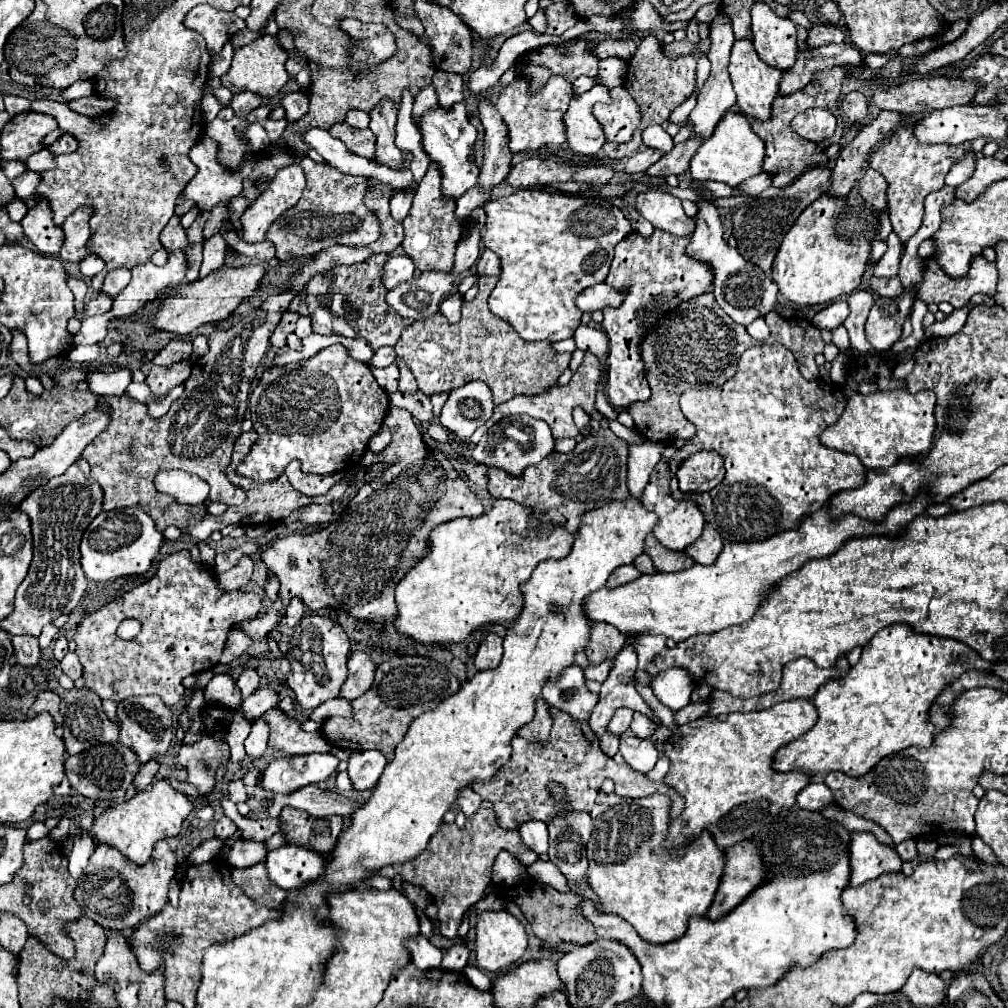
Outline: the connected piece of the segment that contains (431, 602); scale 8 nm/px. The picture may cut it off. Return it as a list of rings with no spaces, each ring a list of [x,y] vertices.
[[[497,499],[493,507],[479,517],[473,519],[459,517],[437,525],[427,537],[429,553],[415,567],[411,567],[395,587],[395,601],[397,601],[395,629],[401,635],[411,637],[419,643],[447,645],[447,643],[463,643],[475,629],[481,629],[483,625],[495,625],[499,621],[505,623],[515,621],[523,607],[519,585],[531,577],[537,563],[545,559],[567,557],[575,539],[561,527],[555,527],[551,531],[531,529],[529,515],[531,509],[513,503],[509,499]]]

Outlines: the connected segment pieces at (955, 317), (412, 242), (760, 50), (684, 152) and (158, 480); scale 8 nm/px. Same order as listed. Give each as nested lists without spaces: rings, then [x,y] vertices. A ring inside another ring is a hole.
[[[967,307],[953,311],[941,323],[933,323],[933,325],[924,328],[924,334],[926,337],[951,337],[951,335],[959,333],[959,329],[965,325],[965,319],[967,319]]]
[[[433,163],[429,165],[425,177],[419,181],[413,197],[413,205],[409,215],[403,219],[405,227],[405,239],[401,243],[403,251],[415,259],[415,267],[421,271],[451,271],[453,267],[453,257],[455,257],[455,247],[459,239],[463,237],[465,223],[459,223],[455,215],[455,199],[447,199],[441,193],[441,175],[439,167]]]
[[[755,3],[751,9],[753,45],[757,55],[771,67],[787,71],[797,57],[797,27],[791,19],[777,17],[765,3]]]
[[[691,139],[691,141],[685,141],[685,143],[675,145],[669,153],[663,155],[663,159],[659,159],[655,165],[651,165],[645,171],[645,175],[647,177],[681,175],[685,169],[689,169],[689,161],[697,153],[697,149],[699,149],[701,143],[703,143],[701,139]]]
[[[163,471],[155,477],[155,487],[161,493],[173,495],[179,503],[199,505],[206,499],[207,483],[197,475],[185,471]]]

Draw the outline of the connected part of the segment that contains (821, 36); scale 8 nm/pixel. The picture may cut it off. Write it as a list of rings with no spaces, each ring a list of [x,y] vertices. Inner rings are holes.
[[[813,25],[807,37],[807,43],[811,47],[823,47],[823,45],[831,45],[831,43],[843,43],[845,35],[839,27],[833,25]]]

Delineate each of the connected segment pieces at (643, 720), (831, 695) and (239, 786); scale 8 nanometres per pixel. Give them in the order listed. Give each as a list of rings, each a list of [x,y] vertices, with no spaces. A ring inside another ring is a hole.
[[[634,712],[630,729],[633,730],[635,735],[640,739],[646,739],[653,735],[653,731],[656,731],[661,725],[655,724],[645,715]]]
[[[891,625],[883,631],[877,631],[877,635],[863,647],[861,659],[849,669],[849,673],[841,679],[827,681],[813,697],[813,705],[817,709],[817,723],[813,729],[809,729],[799,739],[783,745],[773,759],[773,769],[779,773],[789,771],[801,771],[809,775],[811,779],[825,777],[831,771],[841,771],[849,777],[865,775],[875,763],[879,763],[883,757],[903,751],[911,745],[919,747],[931,747],[933,741],[933,725],[927,721],[927,711],[935,697],[959,675],[963,675],[969,669],[983,669],[989,671],[991,663],[987,663],[983,657],[977,655],[977,651],[971,651],[965,643],[959,643],[955,639],[943,639],[933,635],[917,635],[907,625]]]
[[[233,779],[229,783],[229,797],[233,803],[239,803],[239,801],[245,801],[247,799],[247,791],[245,791],[245,785],[241,779]]]

